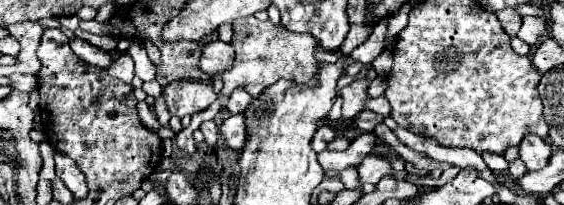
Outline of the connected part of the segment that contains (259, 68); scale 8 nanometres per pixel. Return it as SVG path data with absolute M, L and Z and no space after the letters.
M245 17L241 21L235 21L235 37L233 37L233 47L235 47L235 63L229 73L223 73L221 79L223 88L217 100L205 111L195 113L191 116L190 124L176 136L177 146L190 156L197 150L193 138L193 132L199 129L200 125L208 120L213 120L220 111L221 101L228 99L233 93L233 89L241 87L245 89L251 97L259 97L269 85L277 83L279 79L295 81L297 85L317 85L317 71L319 65L313 57L315 51L315 41L311 37L301 37L299 33L289 33L287 29L277 29L271 21L257 21L255 17Z

